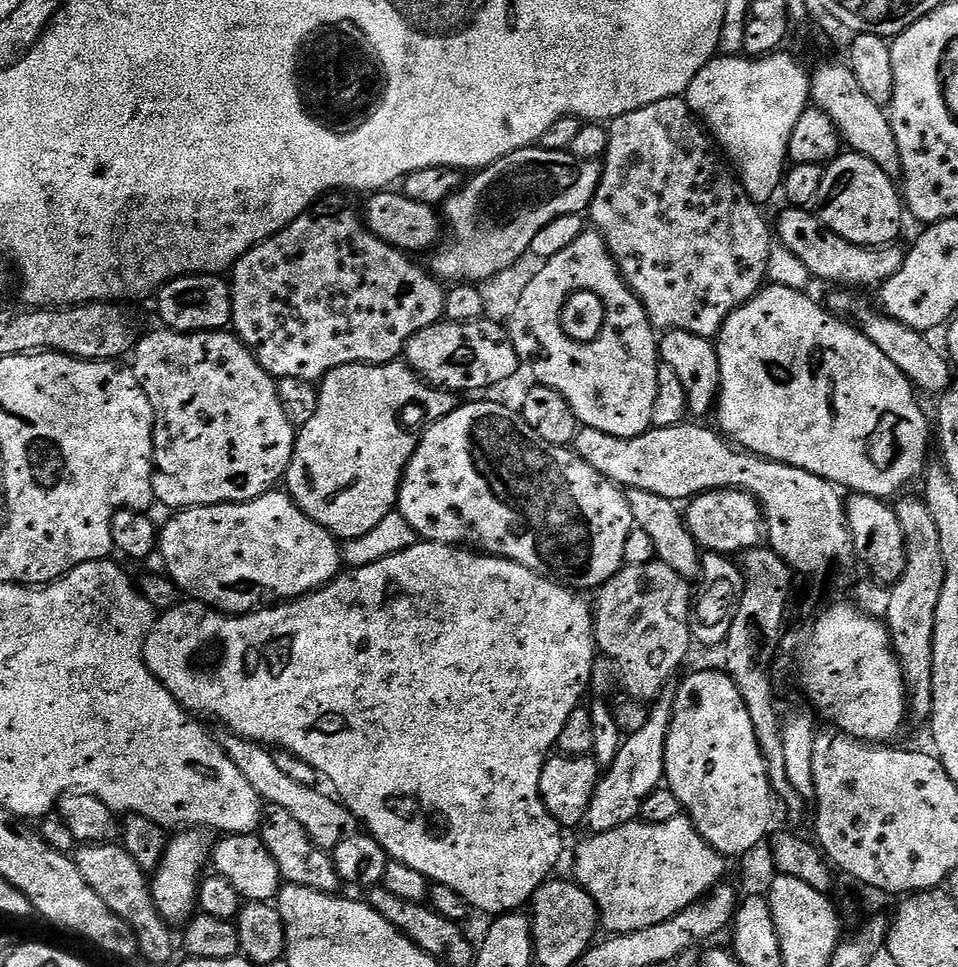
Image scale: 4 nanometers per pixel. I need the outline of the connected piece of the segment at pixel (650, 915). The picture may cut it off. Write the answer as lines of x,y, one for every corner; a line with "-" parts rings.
684,814
674,817
672,821
662,822
661,824
648,824
643,822
624,824
609,832
589,835
584,839
586,840
582,841
576,848
576,876
574,875
574,880
575,883
586,889
592,896
592,900
596,904
599,923
603,925
603,927
605,924
605,926
609,928
607,931
612,934
637,932
638,930
646,930
646,926
658,926
662,922
674,918
674,914
686,910
692,904
699,904
717,884
725,879
725,857
716,852
715,849
700,836
698,830
695,829
695,826
691,823
688,816

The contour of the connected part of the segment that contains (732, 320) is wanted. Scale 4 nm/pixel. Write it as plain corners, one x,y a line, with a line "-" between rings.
769,283
757,292
755,298
747,300
742,307
730,314
730,318
726,318
726,322
720,328
720,335
715,341
720,363
720,395
714,409
714,417
716,416
717,420
715,423
719,431
743,451
753,452
754,455
764,456
768,460
776,460
779,464
801,468
810,474
821,476
822,479
830,481
841,489
849,488
847,491
852,494
861,492
867,496
895,497
905,491
903,488
911,480
919,481
923,477
926,461
930,456
928,453
929,417
928,420
924,417
924,412
916,401
917,389
912,387
906,374
902,374
902,370
898,370
898,366
894,366
894,362
890,362
890,358
886,358
886,354
882,354
882,350
878,350
878,346
874,346
874,342
870,342
870,338
866,338
859,328
853,326
847,319
833,314
827,307
824,308
819,308
803,291

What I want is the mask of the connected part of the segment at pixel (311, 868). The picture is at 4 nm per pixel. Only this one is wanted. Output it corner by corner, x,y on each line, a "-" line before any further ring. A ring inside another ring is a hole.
269,804
263,809
258,835
266,850
270,850
270,858
274,858
284,884
330,893
335,893
339,889
336,887
341,887
342,881
331,855
325,849
314,846
306,830
302,830
298,821
287,810
282,810
282,806

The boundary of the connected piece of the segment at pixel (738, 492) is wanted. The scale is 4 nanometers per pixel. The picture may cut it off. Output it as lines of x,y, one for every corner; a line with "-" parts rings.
715,488
713,492
701,492
692,497
687,508
686,523
690,534
699,547
709,553
743,554
765,543
766,525
760,504
755,496
740,488

